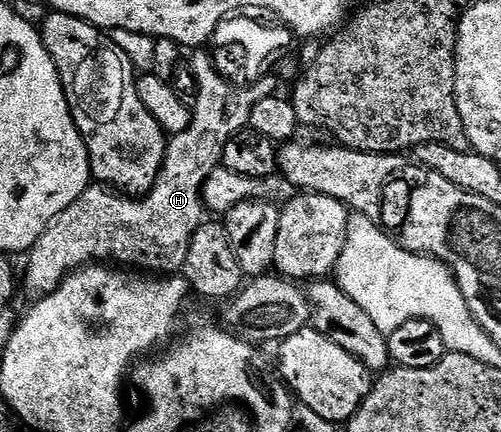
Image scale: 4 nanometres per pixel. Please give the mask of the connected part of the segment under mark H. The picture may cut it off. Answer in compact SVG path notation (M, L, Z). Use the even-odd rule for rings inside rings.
M195 51L191 57L191 69L199 76L199 94L193 100L191 122L185 131L174 134L167 143L167 158L154 187L142 195L124 195L108 186L92 183L76 201L69 203L49 227L37 239L37 243L26 254L27 289L36 298L47 297L66 277L92 263L107 263L112 257L119 267L130 267L135 271L146 271L151 275L175 275L182 270L185 255L189 255L189 245L205 220L203 204L203 184L214 169L220 168L223 146L234 140L248 128L251 112L261 99L276 96L279 81L275 77L260 76L246 87L236 87L216 69L215 62L203 51Z

